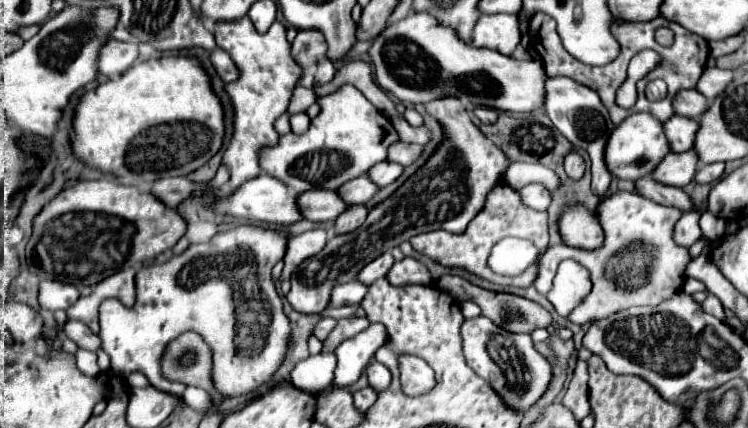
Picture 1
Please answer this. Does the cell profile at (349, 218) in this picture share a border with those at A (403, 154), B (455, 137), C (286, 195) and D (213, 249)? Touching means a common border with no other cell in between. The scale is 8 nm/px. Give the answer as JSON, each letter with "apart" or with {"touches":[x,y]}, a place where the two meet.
{"A":"apart","B":{"touches":[354,229]},"C":"apart","D":"apart"}

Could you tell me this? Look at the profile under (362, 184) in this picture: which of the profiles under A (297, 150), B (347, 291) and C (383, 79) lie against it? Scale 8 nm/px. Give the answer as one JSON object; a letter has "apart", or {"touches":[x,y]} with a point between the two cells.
{"A":{"touches":[351,179]},"B":"apart","C":"apart"}

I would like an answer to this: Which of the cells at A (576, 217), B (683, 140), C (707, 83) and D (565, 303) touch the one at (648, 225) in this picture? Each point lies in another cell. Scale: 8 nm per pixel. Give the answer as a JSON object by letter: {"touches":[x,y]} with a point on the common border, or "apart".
{"A":{"touches":[596,247]},"B":"apart","C":"apart","D":{"touches":[589,279]}}

